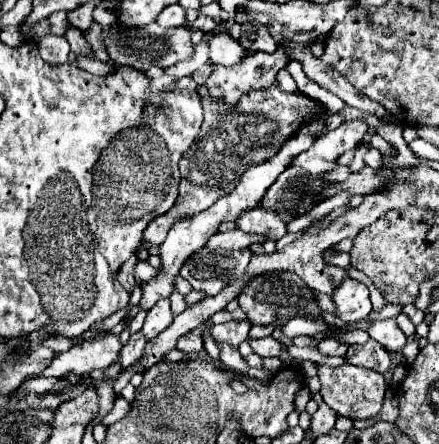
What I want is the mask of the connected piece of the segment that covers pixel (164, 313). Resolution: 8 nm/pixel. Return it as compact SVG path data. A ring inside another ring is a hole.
M169 299L159 301L145 317L145 325L143 325L143 335L147 337L147 341L155 339L159 333L163 333L163 329L167 329L167 325L171 325L173 313L171 313L171 303Z

